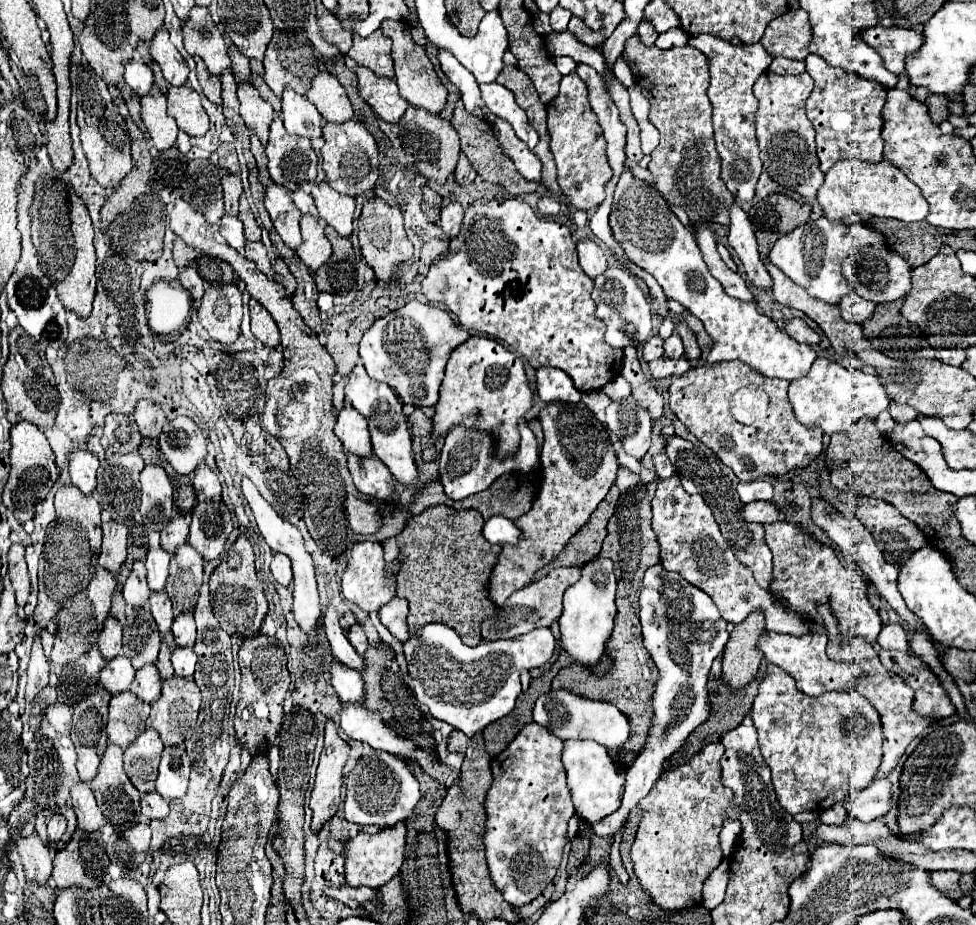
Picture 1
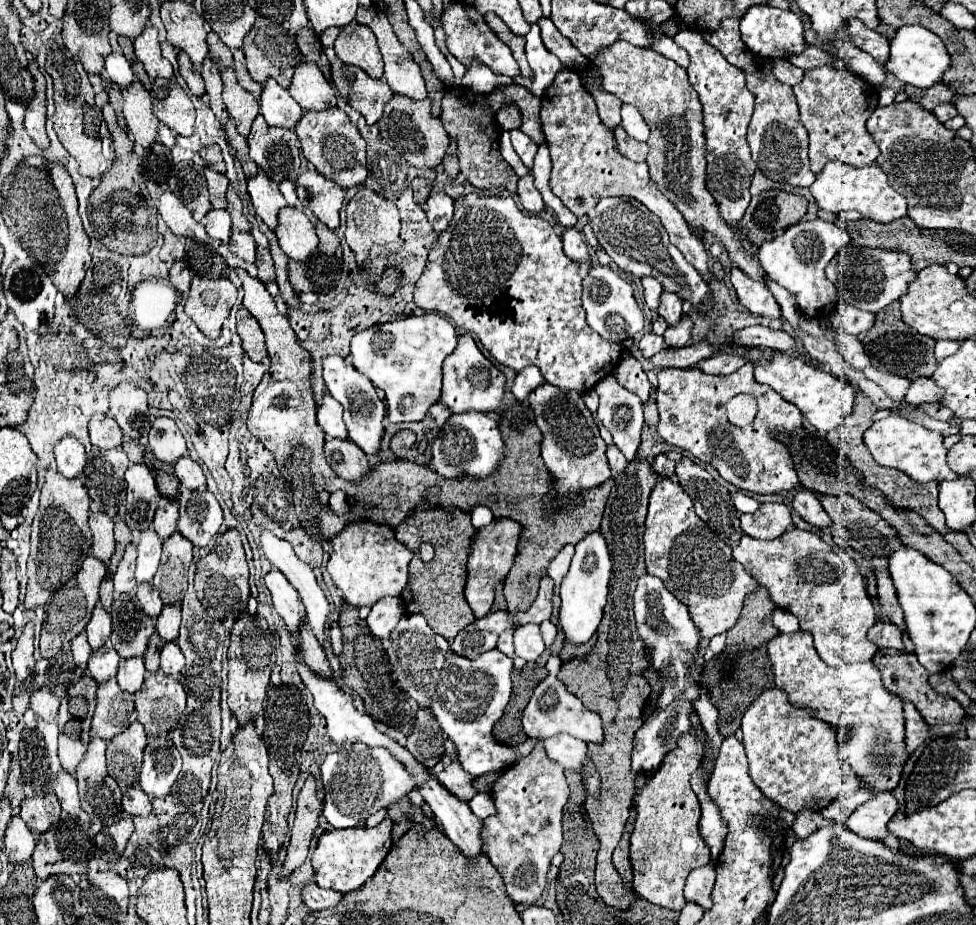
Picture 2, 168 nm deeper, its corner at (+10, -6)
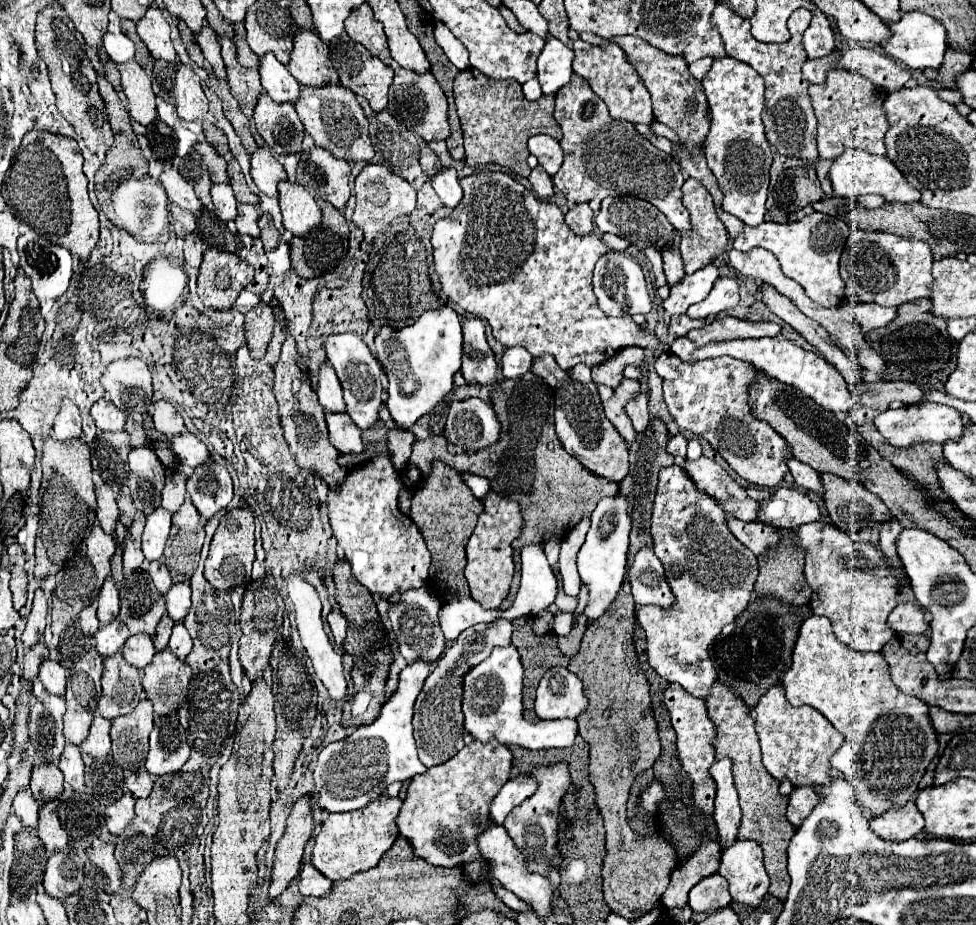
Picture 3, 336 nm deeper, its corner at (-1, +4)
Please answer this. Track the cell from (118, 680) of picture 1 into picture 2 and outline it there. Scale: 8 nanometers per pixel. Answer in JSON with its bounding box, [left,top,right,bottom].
[88,644,120,684]

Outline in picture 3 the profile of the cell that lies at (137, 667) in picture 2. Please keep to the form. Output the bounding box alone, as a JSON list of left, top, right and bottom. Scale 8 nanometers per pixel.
[123,634,155,670]

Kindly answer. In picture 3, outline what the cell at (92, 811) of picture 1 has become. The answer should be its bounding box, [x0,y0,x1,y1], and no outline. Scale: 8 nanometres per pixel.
[59,744,85,792]

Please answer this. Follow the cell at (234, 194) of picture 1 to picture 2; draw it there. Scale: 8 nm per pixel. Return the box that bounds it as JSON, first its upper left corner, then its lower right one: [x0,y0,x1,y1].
[204,168,228,208]

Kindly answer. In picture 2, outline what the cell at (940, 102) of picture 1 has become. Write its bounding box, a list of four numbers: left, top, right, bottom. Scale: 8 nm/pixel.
[920,80,954,110]

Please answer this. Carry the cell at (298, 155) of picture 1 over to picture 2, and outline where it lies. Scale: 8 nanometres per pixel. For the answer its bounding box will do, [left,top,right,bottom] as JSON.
[248,116,300,182]

